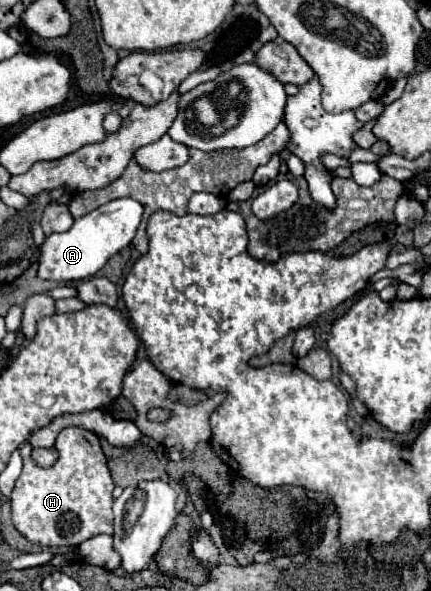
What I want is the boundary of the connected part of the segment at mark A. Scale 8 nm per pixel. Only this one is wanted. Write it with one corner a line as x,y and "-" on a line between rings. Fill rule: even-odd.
119,198
77,218
71,230
47,236
43,246
39,248
39,258
37,258
39,278
67,282
67,280
85,280
95,276
95,272
99,272
113,254
117,254
121,248
131,244
139,228
141,216
143,216
141,202
133,198

